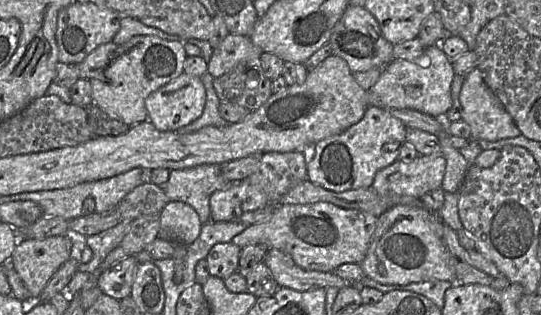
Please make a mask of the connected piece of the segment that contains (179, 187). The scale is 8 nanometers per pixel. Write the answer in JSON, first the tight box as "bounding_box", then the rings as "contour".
{"bounding_box":[162,164,228,224],"contour":[[[203,164],[193,168],[170,170],[168,181],[162,189],[169,201],[180,201],[191,206],[199,216],[202,224],[210,221],[210,198],[215,191],[228,187],[220,174],[220,165]]]}

